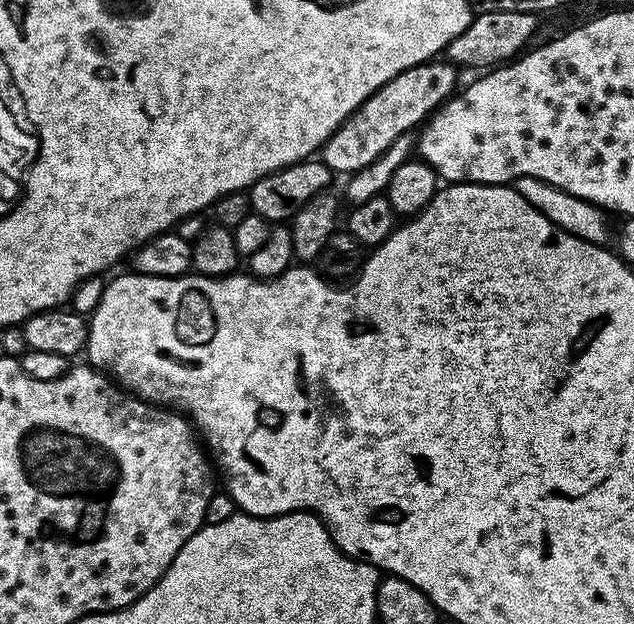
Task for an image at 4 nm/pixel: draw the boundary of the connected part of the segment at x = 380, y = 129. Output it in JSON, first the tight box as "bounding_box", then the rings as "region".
{"bounding_box":[322,60,457,175],"region":[[[444,60],[423,62],[409,70],[403,70],[394,80],[382,84],[347,118],[326,140],[322,147],[322,161],[331,168],[333,175],[357,174],[366,164],[374,164],[394,140],[403,134],[412,134],[429,116],[436,113],[449,98],[457,93],[455,65]]]}

